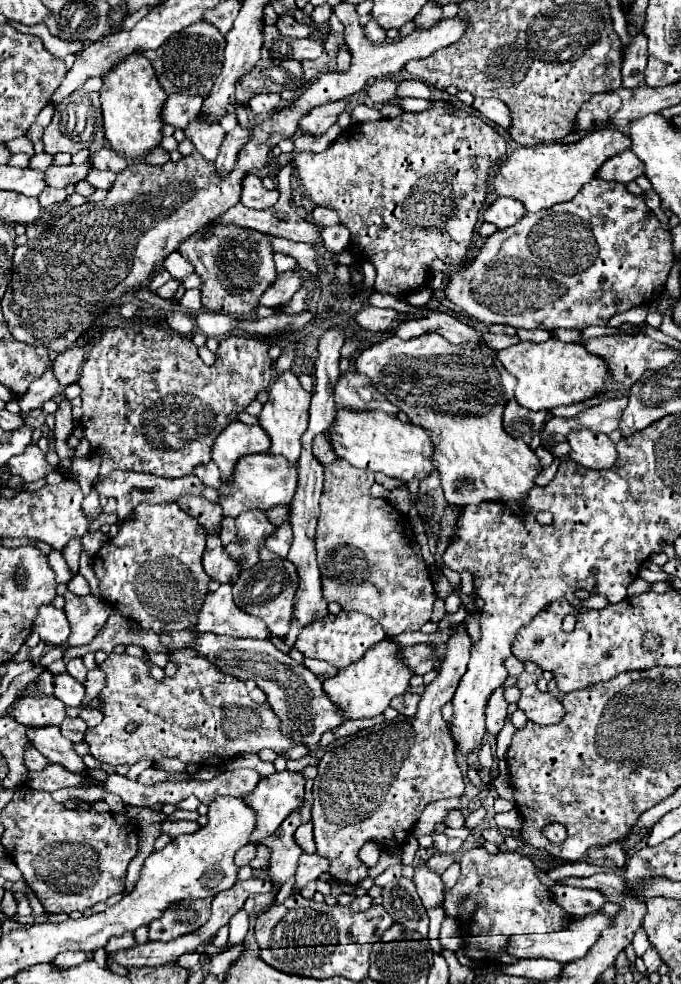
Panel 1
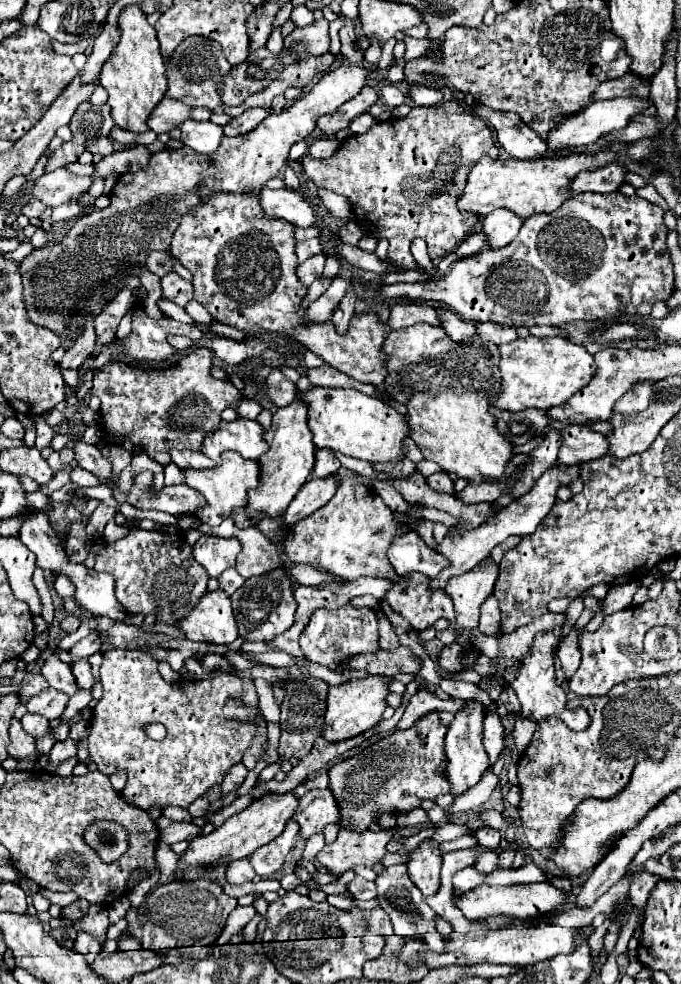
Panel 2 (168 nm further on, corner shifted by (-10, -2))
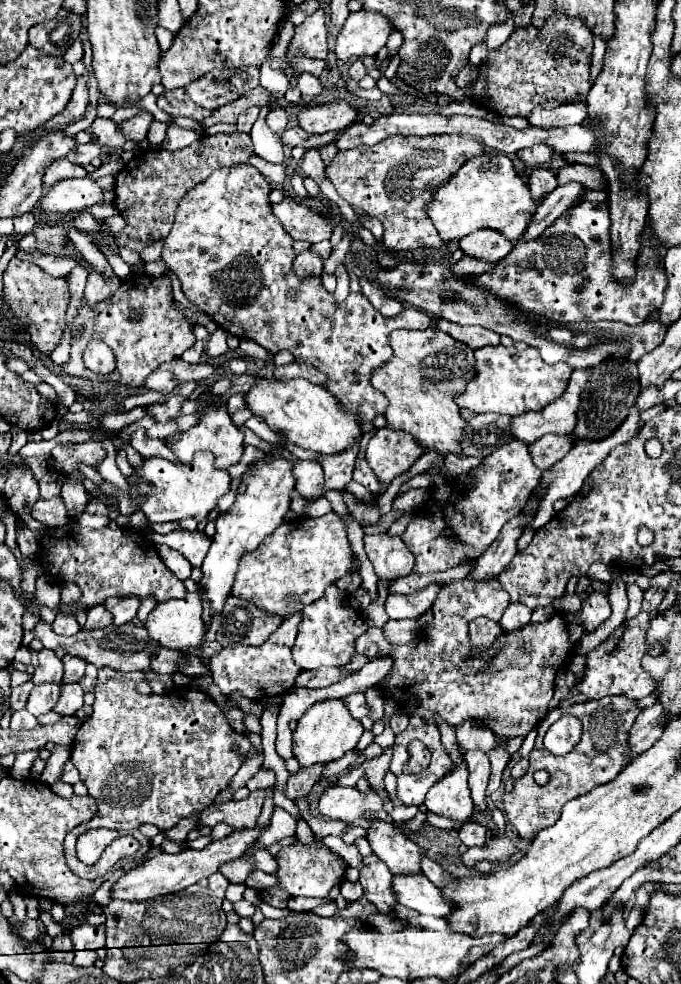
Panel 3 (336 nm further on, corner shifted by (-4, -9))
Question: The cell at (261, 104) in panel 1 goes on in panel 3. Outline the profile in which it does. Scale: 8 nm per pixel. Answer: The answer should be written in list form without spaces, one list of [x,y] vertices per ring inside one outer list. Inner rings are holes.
[[[273,107],[269,113],[267,113],[267,125],[271,131],[275,133],[281,133],[285,127],[287,127],[287,115],[285,115],[285,109],[283,107]]]

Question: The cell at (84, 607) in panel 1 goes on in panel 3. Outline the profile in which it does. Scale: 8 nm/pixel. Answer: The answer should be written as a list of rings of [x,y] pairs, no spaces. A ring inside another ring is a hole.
[[[65,655],[63,659],[63,665],[65,665],[65,675],[63,675],[63,683],[77,683],[83,673],[85,673],[85,661],[81,657],[71,657],[71,655]]]

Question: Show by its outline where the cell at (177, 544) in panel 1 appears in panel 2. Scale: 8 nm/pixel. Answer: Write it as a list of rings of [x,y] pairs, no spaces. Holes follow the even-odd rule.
[[[129,530],[129,534],[117,542],[105,542],[97,554],[95,554],[95,570],[99,572],[109,572],[115,578],[117,584],[117,600],[123,604],[123,608],[129,614],[155,614],[157,622],[165,622],[173,626],[177,620],[185,618],[189,614],[189,608],[193,608],[199,598],[207,592],[207,580],[209,576],[197,562],[193,562],[191,546],[185,542],[181,534],[171,534],[163,530]]]

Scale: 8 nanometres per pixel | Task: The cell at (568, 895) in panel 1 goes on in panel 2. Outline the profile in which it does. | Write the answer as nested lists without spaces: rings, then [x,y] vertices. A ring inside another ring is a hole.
[[[481,884],[465,894],[453,890],[453,902],[455,906],[465,914],[467,920],[485,920],[487,916],[493,914],[505,914],[509,918],[533,918],[539,914],[547,914],[553,910],[559,910],[561,904],[567,900],[567,896],[555,888],[553,884],[523,884],[523,886],[489,886],[489,884]]]

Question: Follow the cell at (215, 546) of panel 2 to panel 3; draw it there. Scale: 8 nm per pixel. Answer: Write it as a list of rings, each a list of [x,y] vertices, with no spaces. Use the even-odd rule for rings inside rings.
[[[144,531],[143,534],[154,544],[169,545],[171,549],[179,551],[193,567],[203,563],[203,557],[211,545],[211,539],[201,531],[171,531],[169,535]]]

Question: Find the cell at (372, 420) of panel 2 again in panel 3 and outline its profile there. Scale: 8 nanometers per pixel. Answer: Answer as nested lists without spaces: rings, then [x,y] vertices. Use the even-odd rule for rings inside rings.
[[[261,379],[253,389],[249,389],[247,407],[255,417],[265,419],[273,431],[283,431],[291,443],[317,453],[343,453],[363,437],[363,423],[359,421],[359,417],[343,409],[323,385],[313,385],[307,379]]]

